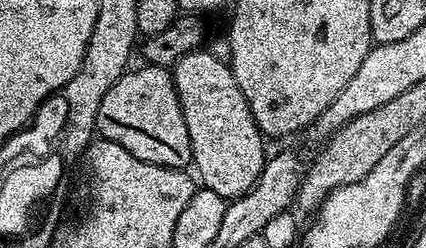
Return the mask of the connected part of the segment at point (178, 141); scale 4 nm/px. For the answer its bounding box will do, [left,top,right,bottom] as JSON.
[96,65,192,169]

